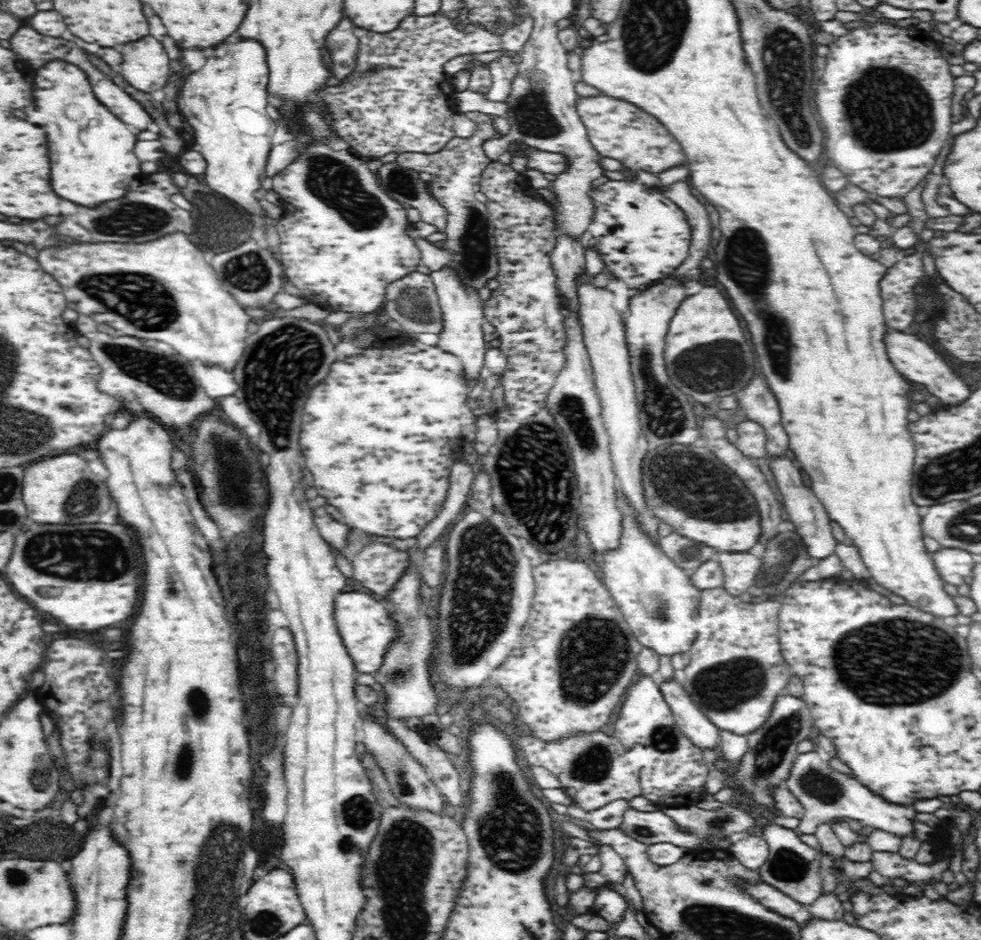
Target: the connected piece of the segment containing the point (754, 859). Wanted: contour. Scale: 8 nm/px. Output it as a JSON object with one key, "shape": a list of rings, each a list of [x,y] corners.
{"shape":[[[746,835],[722,849],[732,853],[732,857],[736,857],[744,869],[756,872],[765,864],[769,855],[769,844],[765,839],[752,835]]]}

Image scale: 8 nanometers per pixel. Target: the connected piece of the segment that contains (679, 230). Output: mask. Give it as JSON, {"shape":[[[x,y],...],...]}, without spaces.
{"shape":[[[634,180],[599,181],[589,192],[594,214],[588,226],[592,234],[589,244],[598,250],[606,264],[606,271],[614,278],[628,284],[630,290],[646,290],[648,286],[670,277],[672,272],[686,260],[691,242],[691,228],[685,212],[670,200],[659,188],[647,188]]]}

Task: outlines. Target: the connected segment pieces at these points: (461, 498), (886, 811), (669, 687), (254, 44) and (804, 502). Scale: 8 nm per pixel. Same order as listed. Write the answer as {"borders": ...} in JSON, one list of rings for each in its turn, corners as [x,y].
{"borders":[[[[458,462],[452,464],[448,476],[450,476],[450,486],[446,490],[446,498],[442,502],[442,510],[436,514],[436,518],[432,522],[428,522],[428,526],[418,534],[418,548],[422,553],[425,548],[428,548],[442,532],[448,524],[452,524],[462,513],[460,508],[464,506],[464,502],[469,501],[471,496],[471,486],[474,480],[475,467],[467,463]]],[[[808,751],[797,756],[790,776],[784,786],[798,799],[805,809],[805,817],[798,824],[795,832],[798,836],[814,835],[819,825],[837,820],[856,820],[864,826],[877,828],[882,832],[908,838],[915,834],[914,820],[916,810],[910,806],[892,806],[890,802],[870,790],[866,790],[854,777],[833,769],[829,761],[824,761],[816,751]]],[[[670,678],[668,682],[662,683],[659,687],[671,708],[674,722],[684,737],[702,752],[705,750],[719,751],[721,730],[712,724],[700,709],[696,708],[696,704],[684,691],[684,687],[675,678]]],[[[240,38],[236,42],[222,42],[212,50],[212,56],[208,56],[198,72],[192,72],[184,82],[184,88],[180,90],[180,100],[177,100],[178,108],[194,128],[196,149],[206,159],[206,172],[201,176],[202,181],[212,190],[235,200],[243,205],[247,211],[255,217],[255,235],[261,237],[258,230],[260,218],[266,216],[262,205],[256,201],[254,193],[261,188],[260,183],[265,179],[265,166],[270,150],[272,150],[272,136],[276,132],[274,119],[268,115],[269,97],[269,66],[266,49],[259,40]]],[[[785,455],[782,457],[767,457],[767,459],[777,488],[784,496],[783,504],[788,512],[788,519],[794,524],[795,531],[802,538],[802,542],[806,544],[808,556],[818,562],[823,558],[828,558],[831,554],[835,554],[834,551],[838,542],[832,535],[828,513],[824,509],[824,505],[818,501],[818,497],[812,493],[810,487],[804,486],[798,465],[792,460],[788,460]]]]}

